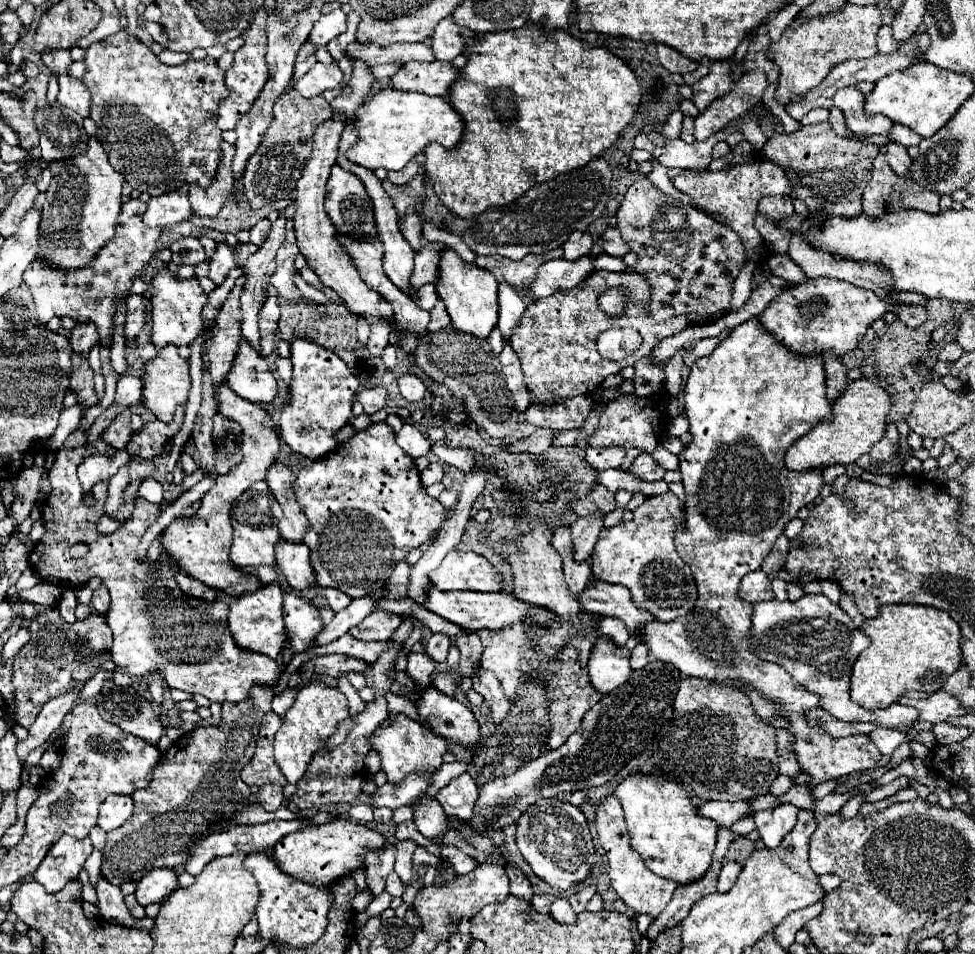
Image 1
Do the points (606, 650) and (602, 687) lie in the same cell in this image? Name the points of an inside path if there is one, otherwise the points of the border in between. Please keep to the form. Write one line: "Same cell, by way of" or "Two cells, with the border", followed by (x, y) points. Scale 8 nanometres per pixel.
Same cell, by way of (605, 668)

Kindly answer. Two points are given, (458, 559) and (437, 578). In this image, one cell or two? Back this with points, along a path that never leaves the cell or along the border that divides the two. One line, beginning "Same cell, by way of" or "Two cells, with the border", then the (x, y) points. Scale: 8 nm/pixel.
Same cell, by way of (451, 573)

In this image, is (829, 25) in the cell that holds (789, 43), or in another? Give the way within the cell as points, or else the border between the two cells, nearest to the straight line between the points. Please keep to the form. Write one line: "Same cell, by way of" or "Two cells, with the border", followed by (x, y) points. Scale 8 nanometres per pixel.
Same cell, by way of (805, 42), (811, 35)

